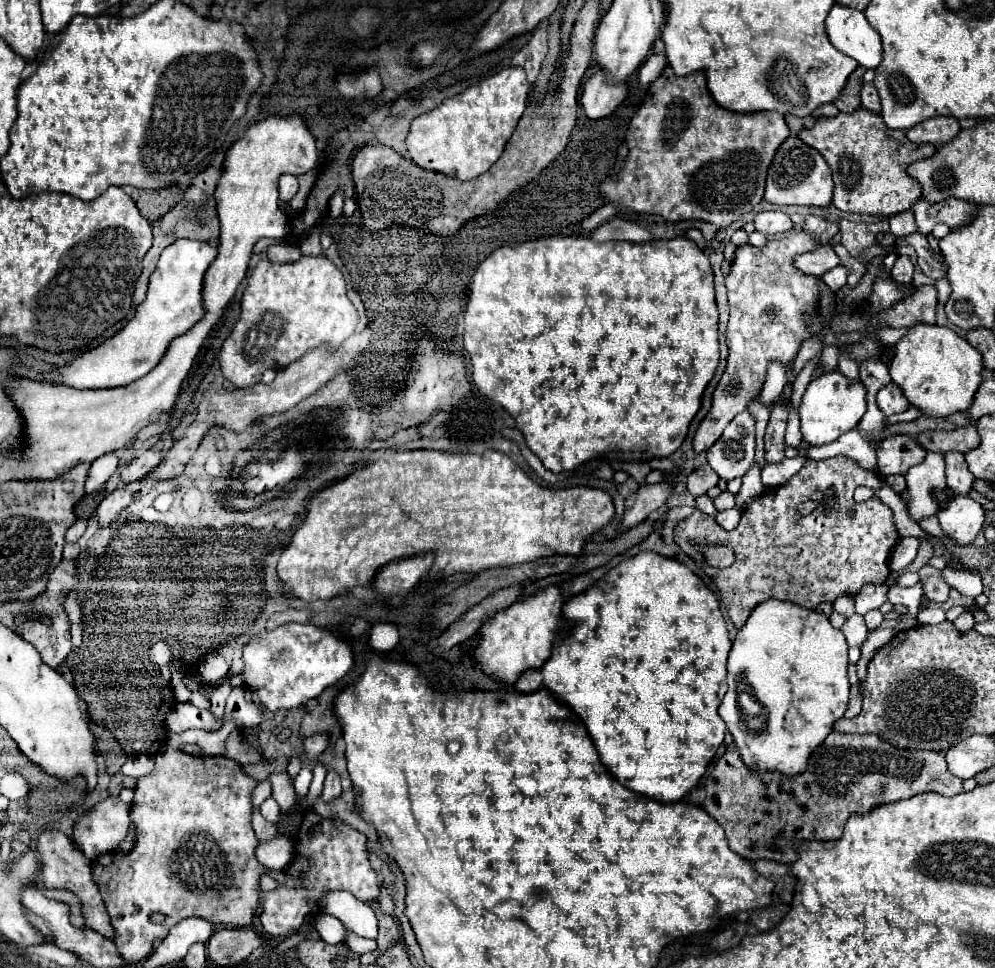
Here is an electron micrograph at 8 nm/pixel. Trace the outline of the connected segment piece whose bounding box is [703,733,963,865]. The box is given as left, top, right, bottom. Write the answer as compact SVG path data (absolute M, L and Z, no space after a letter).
M829 733L827 739L811 753L807 761L807 769L799 775L781 775L779 771L753 771L747 767L739 755L737 747L729 747L717 761L713 771L705 777L705 811L725 829L725 837L729 847L741 857L755 859L771 859L779 863L793 863L797 859L793 845L797 841L831 841L839 839L843 827L853 813L867 813L869 809L893 803L899 799L909 799L919 793L941 793L947 797L959 795L963 791L963 779L949 773L943 753L935 751L911 751L897 749L877 735L847 735L847 733Z

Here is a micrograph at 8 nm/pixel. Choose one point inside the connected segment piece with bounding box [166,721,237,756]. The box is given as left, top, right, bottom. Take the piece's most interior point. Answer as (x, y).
(212, 744)

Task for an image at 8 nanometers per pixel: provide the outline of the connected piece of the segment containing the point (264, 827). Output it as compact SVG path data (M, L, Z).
M257 807L253 809L253 829L255 829L255 835L259 837L259 841L269 841L269 839L281 837L281 831L279 831L273 823L269 823L269 821L259 813Z

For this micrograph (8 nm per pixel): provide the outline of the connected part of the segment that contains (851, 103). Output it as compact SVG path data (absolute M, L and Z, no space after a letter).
M857 67L857 69L849 75L849 79L847 79L845 87L841 89L839 97L833 101L833 105L835 105L839 111L851 113L851 111L855 111L855 109L861 105L861 101L859 101L859 89L861 89L861 85L863 85L863 73L865 73L865 67Z

